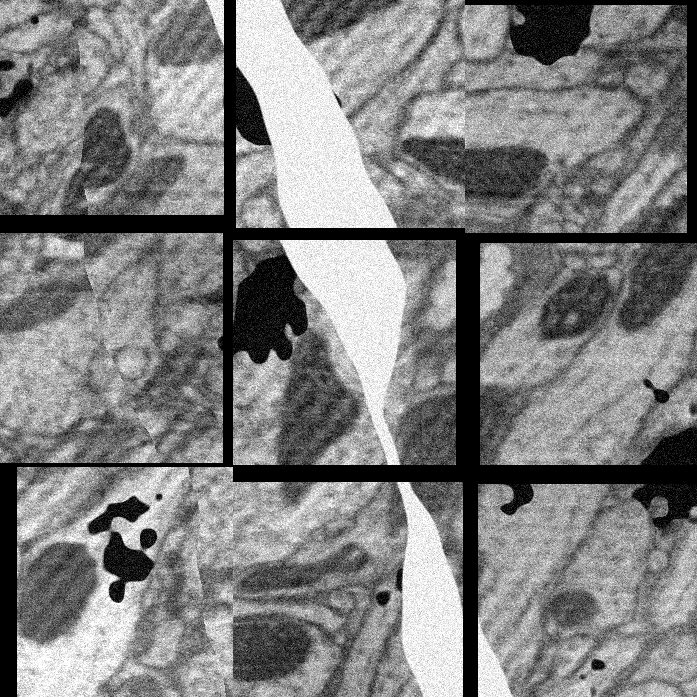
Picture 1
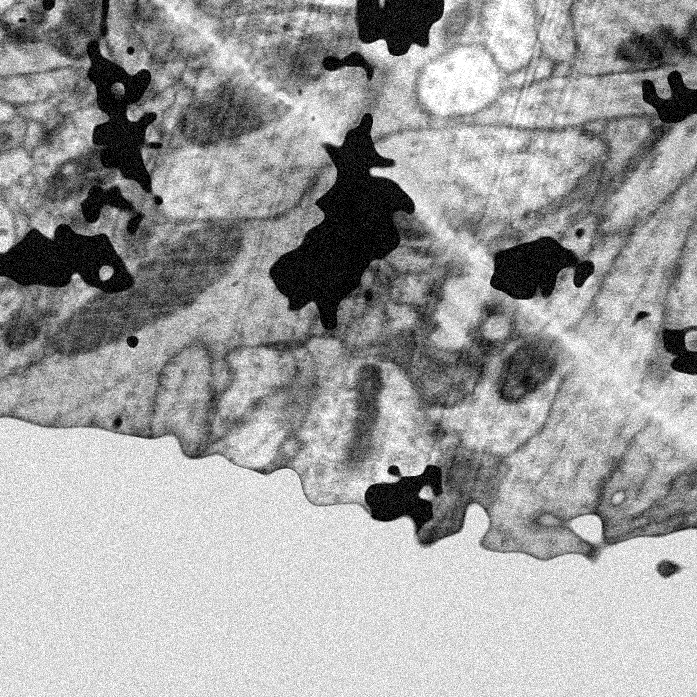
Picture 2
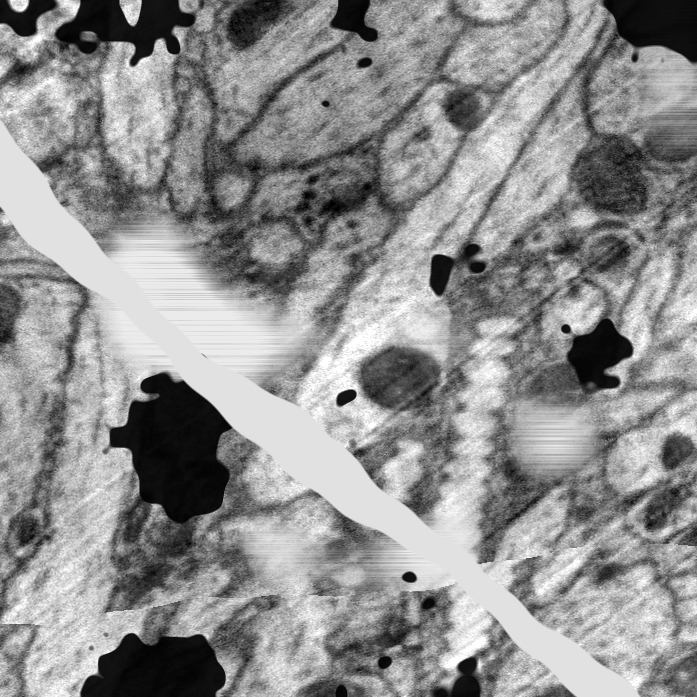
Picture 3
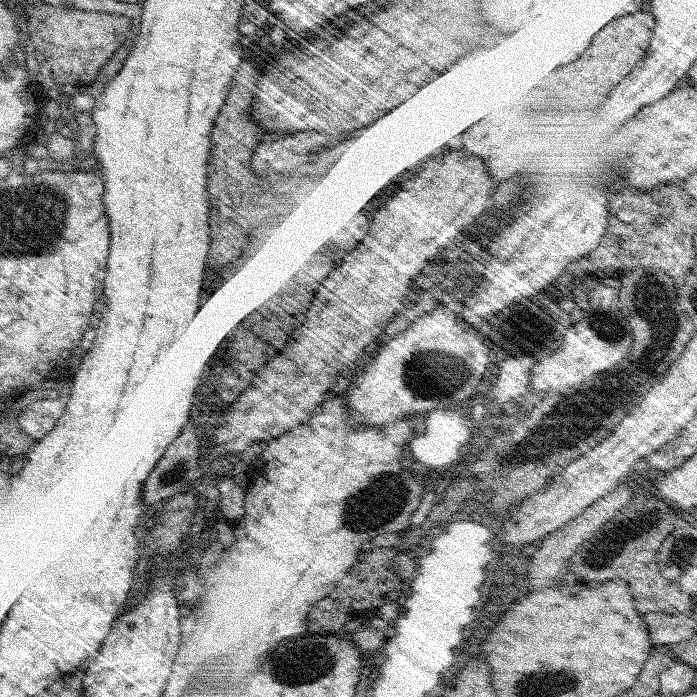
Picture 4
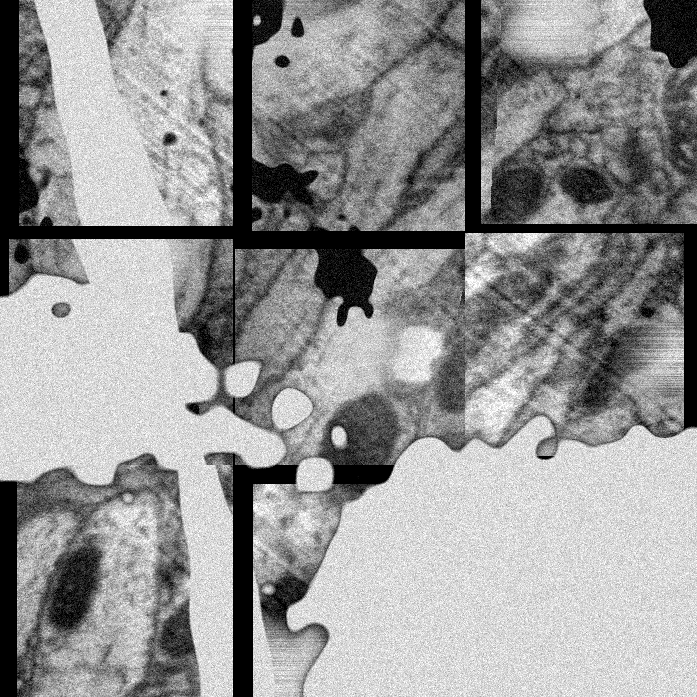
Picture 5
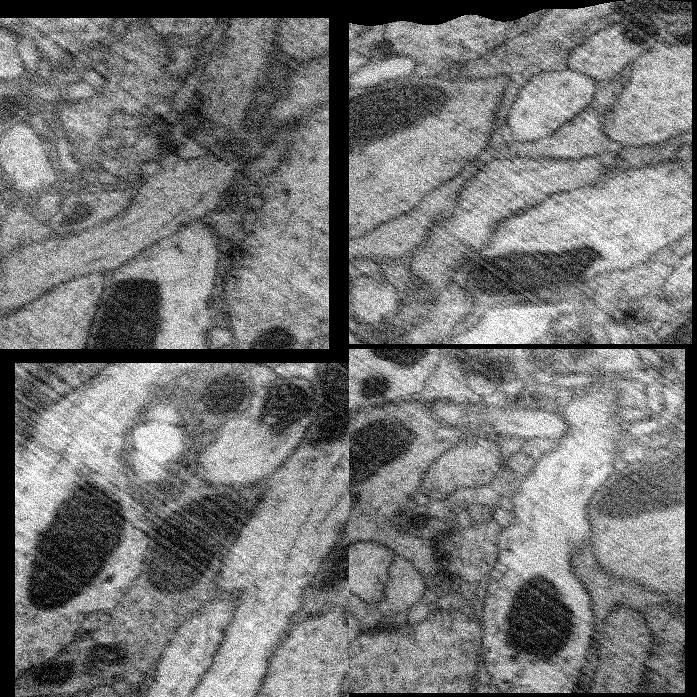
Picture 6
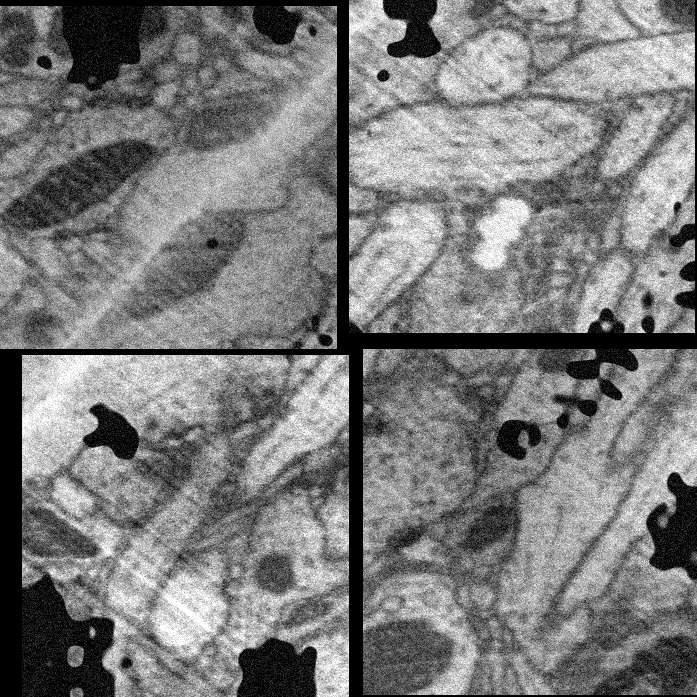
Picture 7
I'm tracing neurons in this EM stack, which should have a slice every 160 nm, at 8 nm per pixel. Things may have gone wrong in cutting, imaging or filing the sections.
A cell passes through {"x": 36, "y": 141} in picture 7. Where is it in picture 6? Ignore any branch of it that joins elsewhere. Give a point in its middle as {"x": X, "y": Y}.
{"x": 406, "y": 587}

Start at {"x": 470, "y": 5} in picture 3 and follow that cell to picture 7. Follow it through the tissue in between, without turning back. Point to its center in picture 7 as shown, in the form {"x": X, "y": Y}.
{"x": 490, "y": 67}

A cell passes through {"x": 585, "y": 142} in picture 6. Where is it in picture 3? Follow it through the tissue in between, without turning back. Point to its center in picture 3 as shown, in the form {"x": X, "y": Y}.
{"x": 418, "y": 149}

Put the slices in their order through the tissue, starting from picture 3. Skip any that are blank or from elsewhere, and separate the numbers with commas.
3, 4, 5, 6, 1, 2, 7

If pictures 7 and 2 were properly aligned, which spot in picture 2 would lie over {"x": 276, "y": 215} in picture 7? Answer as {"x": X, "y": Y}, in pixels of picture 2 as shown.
{"x": 264, "y": 235}

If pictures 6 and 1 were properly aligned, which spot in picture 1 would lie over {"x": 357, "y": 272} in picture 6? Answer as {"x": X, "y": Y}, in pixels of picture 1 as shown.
{"x": 252, "y": 174}

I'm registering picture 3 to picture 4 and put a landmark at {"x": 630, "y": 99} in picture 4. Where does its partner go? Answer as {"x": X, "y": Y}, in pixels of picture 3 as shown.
{"x": 558, "y": 78}

